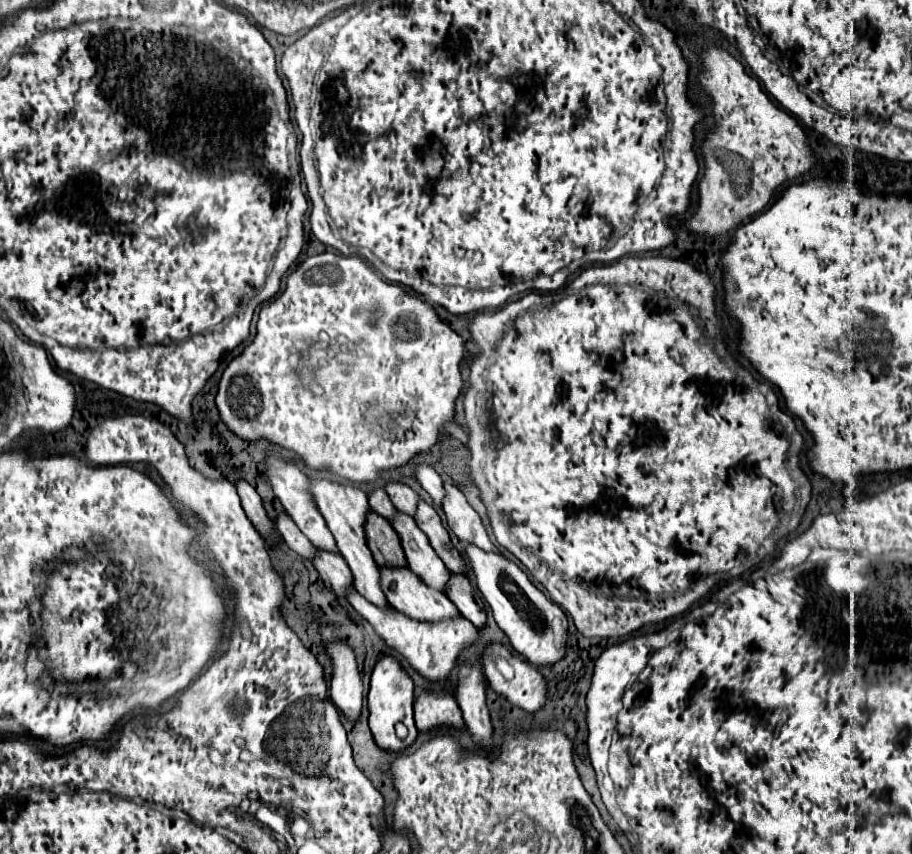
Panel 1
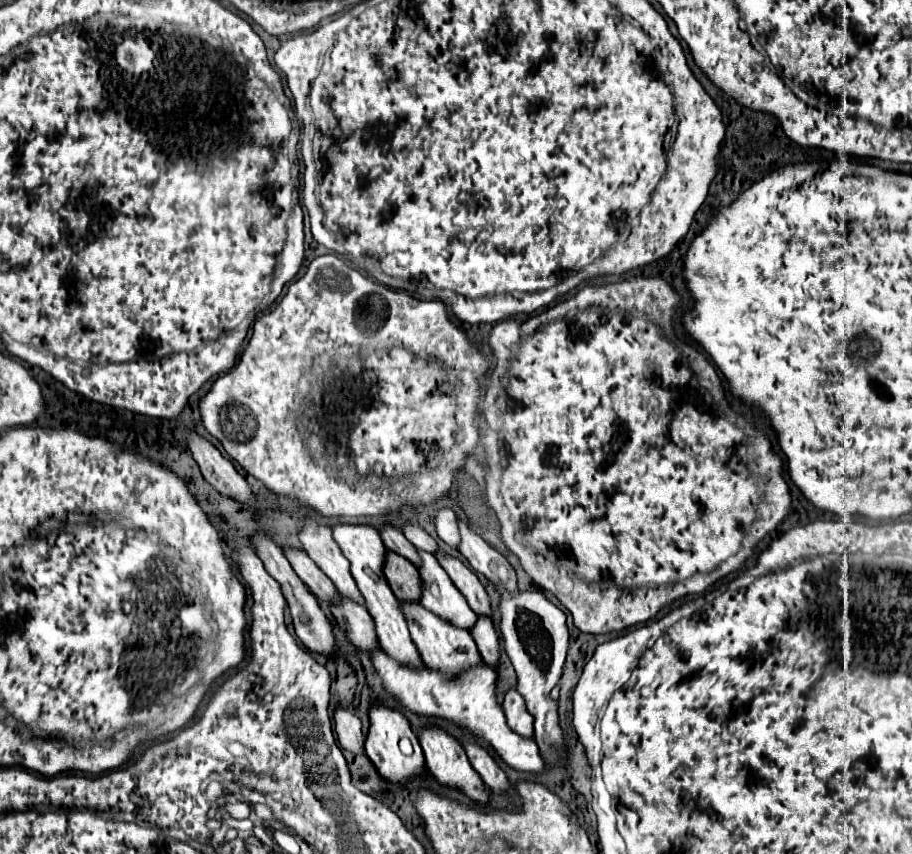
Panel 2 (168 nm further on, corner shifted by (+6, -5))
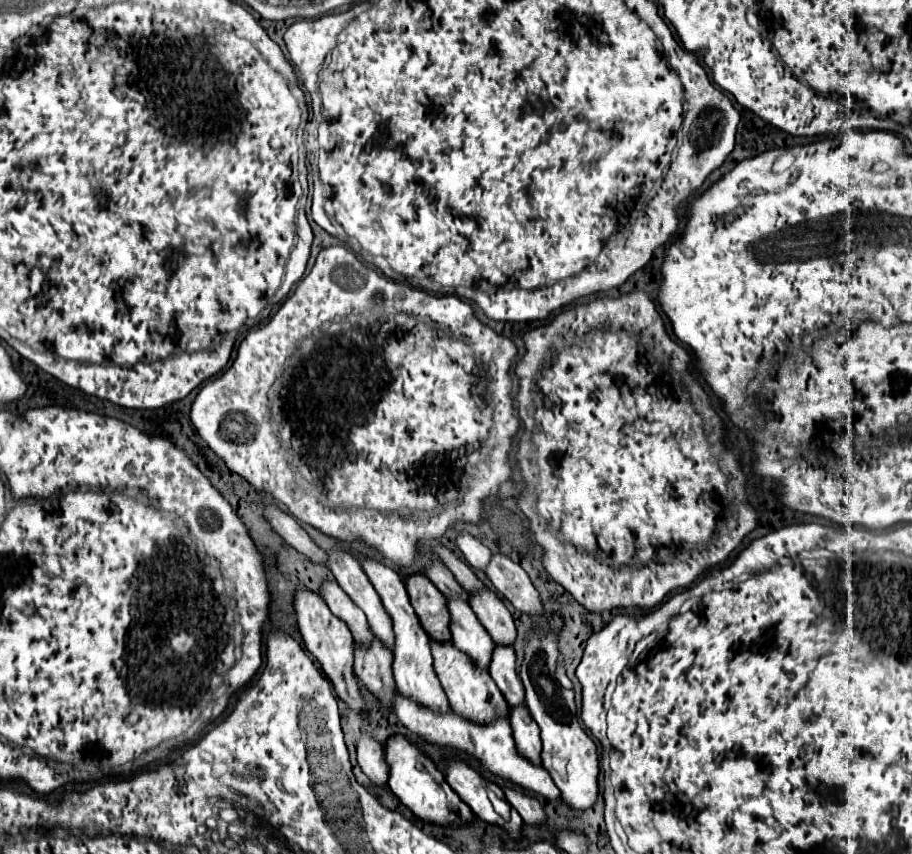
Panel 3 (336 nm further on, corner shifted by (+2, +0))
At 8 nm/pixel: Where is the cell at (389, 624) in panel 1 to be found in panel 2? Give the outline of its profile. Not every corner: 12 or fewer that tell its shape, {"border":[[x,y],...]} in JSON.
{"border":[[487,664],[451,680],[407,670],[373,666],[401,708],[487,742],[507,766],[545,772],[535,740],[507,728]]}

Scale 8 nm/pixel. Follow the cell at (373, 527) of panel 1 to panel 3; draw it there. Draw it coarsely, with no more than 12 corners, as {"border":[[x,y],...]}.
{"border":[[423,573],[405,587],[423,629],[449,641],[443,593]]}

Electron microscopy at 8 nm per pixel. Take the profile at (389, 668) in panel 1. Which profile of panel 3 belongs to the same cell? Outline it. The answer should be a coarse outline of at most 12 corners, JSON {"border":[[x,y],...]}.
{"border":[[405,735],[385,743],[389,789],[419,819],[465,825],[471,809]]}

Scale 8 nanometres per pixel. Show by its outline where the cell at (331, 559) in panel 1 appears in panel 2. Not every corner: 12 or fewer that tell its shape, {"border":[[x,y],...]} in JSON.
{"border":[[341,596],[331,606],[337,626],[371,656],[379,638],[371,614]]}

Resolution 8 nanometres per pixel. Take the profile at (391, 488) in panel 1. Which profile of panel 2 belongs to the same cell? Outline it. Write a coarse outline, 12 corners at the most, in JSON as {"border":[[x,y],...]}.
{"border":[[407,524],[403,534],[415,548],[437,554],[437,542],[419,526]]}

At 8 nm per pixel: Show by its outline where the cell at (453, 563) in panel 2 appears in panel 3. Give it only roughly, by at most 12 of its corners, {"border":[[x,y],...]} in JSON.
{"border":[[469,591],[473,607],[495,645],[511,645],[513,617],[495,591]]}

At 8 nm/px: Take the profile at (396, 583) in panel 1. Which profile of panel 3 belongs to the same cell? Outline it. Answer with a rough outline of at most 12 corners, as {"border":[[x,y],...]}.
{"border":[[431,639],[451,709],[475,723],[509,713],[485,667]]}

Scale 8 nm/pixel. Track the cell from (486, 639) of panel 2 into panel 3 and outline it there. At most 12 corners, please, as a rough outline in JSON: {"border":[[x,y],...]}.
{"border":[[495,645],[489,673],[509,707],[523,703],[511,645]]}

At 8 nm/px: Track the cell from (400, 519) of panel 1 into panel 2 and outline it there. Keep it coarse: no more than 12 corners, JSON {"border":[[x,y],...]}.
{"border":[[419,554],[421,604],[451,626],[471,630],[477,614],[437,558]]}

